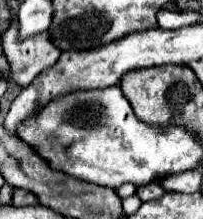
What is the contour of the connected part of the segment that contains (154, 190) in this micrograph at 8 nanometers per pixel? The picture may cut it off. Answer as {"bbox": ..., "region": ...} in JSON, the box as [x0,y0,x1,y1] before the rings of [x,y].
{"bbox":[137,183,165,201],"region":[[[149,183],[149,185],[143,185],[137,189],[137,195],[141,197],[141,201],[153,201],[153,199],[159,199],[165,195],[165,189],[159,185],[159,183]]]}

